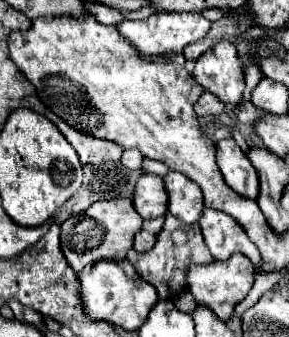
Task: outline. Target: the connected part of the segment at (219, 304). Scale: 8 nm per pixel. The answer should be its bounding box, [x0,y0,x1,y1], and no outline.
[187,253,253,321]

